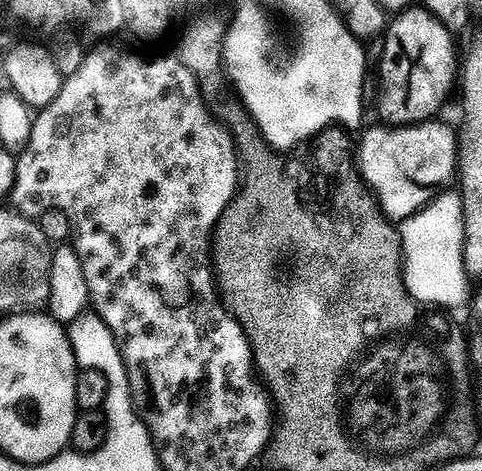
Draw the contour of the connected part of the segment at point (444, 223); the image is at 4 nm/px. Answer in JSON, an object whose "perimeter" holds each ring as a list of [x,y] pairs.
{"perimeter":[[[447,192],[441,196],[439,194],[434,198],[433,203],[426,204],[412,218],[402,222],[398,228],[400,237],[402,237],[403,259],[405,262],[404,278],[407,289],[413,298],[420,299],[423,304],[434,307],[442,307],[447,303],[455,301],[455,285],[451,283],[449,270],[446,269],[442,260],[437,261],[437,248],[443,249],[447,253],[453,253],[459,247],[459,241],[465,241],[464,233],[464,211],[463,211],[463,196],[460,192]]]}

